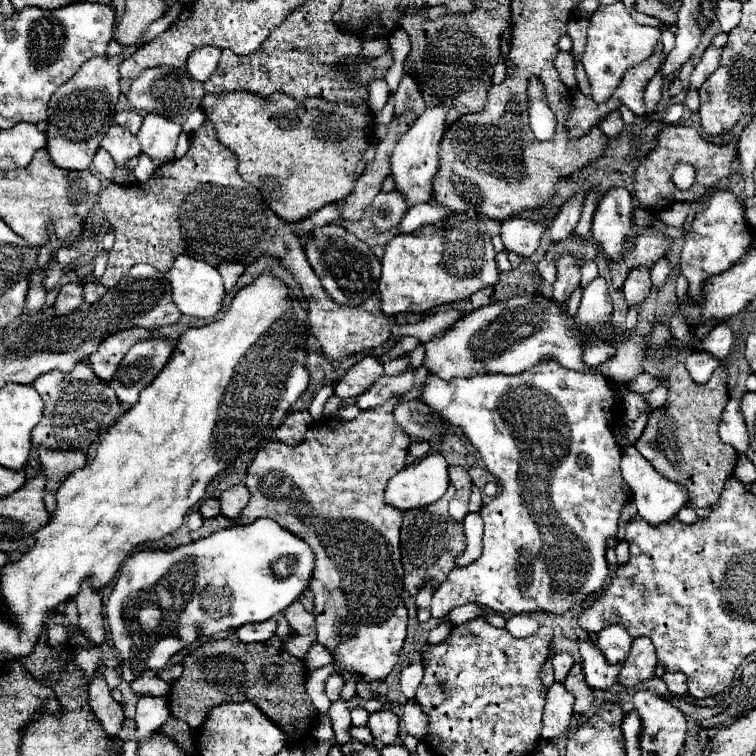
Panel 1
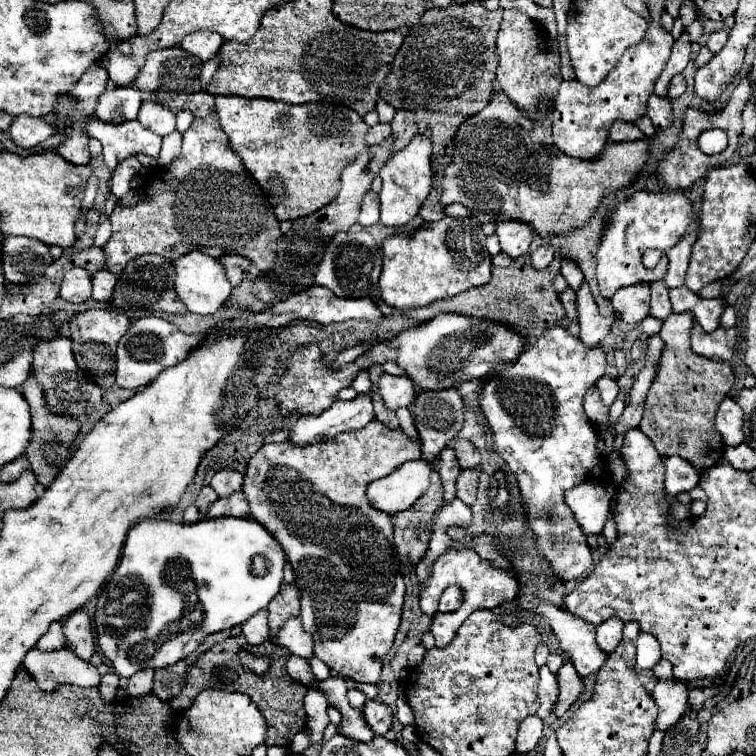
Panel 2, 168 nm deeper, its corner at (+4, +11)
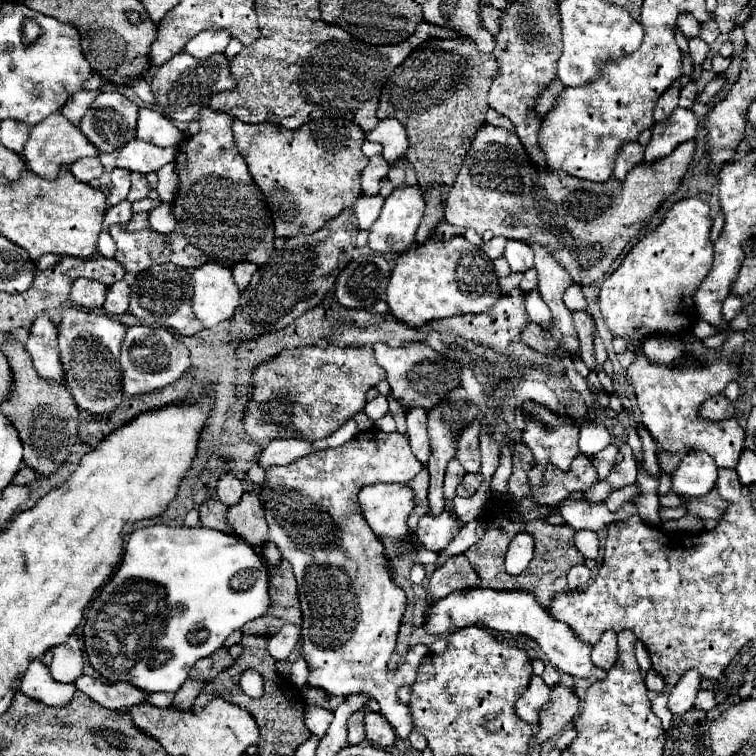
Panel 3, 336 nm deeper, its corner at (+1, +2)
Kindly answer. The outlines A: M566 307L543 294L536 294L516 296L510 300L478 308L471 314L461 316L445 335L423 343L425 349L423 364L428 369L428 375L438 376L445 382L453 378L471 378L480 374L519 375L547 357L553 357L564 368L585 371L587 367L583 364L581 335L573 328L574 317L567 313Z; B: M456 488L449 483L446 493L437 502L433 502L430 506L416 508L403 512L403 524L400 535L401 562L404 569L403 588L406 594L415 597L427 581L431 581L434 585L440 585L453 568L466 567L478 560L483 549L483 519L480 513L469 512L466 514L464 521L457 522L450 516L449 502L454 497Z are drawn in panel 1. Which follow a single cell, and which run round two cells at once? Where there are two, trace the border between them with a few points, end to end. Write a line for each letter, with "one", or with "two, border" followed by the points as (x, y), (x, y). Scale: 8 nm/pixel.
A: one
B: two, border (462, 523), (466, 545), (455, 560), (456, 567)

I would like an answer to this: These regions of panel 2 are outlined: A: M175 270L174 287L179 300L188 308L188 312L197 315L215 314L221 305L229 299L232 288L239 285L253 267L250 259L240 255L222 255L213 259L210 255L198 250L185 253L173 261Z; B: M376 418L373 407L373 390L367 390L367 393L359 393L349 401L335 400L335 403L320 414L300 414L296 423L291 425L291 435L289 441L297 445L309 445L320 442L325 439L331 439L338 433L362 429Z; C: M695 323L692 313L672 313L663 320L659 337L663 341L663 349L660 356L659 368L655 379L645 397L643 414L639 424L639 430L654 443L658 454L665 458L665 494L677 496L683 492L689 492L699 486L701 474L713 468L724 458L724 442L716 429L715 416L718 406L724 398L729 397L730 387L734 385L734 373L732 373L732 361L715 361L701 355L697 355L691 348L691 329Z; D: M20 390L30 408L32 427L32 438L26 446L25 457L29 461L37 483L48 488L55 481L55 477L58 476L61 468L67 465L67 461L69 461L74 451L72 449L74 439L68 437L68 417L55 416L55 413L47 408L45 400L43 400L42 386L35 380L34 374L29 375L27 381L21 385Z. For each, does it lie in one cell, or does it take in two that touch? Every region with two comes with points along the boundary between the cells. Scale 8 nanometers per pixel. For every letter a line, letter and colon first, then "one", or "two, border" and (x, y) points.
A: two, border (217, 259), (223, 268), (226, 278), (233, 285)
B: one
C: two, border (664, 457), (677, 454), (684, 458), (700, 474)
D: one

